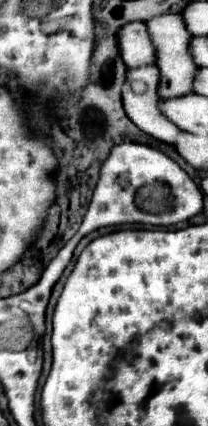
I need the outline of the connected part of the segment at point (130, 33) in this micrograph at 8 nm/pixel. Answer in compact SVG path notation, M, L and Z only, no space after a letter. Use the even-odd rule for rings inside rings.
M127 23L119 29L117 39L127 67L147 67L157 63L153 41L145 23Z

